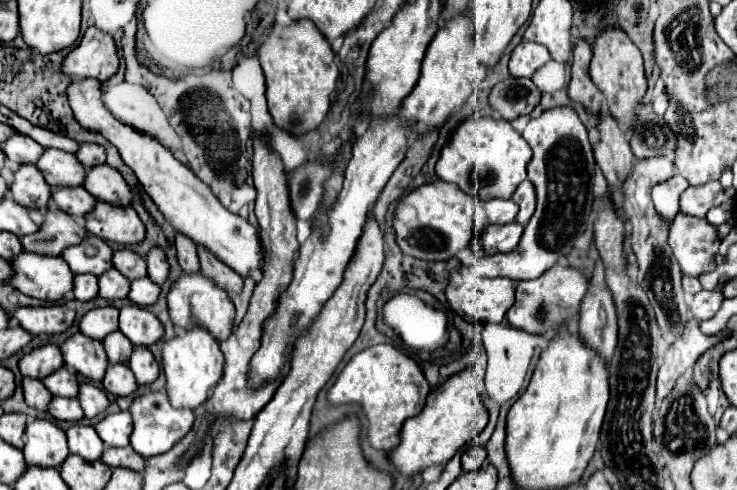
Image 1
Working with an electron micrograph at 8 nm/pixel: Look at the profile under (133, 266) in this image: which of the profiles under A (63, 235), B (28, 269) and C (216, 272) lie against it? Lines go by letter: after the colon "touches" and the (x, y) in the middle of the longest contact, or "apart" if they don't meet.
A: apart
B: apart
C: apart

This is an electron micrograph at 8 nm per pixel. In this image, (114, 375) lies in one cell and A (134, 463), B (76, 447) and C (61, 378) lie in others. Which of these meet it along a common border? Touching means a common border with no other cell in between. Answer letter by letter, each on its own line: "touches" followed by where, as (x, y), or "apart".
A: apart
B: apart
C: apart

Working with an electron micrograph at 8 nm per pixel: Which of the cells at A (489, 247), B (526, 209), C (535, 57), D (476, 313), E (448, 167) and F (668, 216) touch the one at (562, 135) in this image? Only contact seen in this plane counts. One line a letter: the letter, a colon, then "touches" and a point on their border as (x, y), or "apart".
A: touches (509, 251)
B: touches (535, 201)
C: apart
D: touches (493, 277)
E: touches (531, 153)
F: apart

